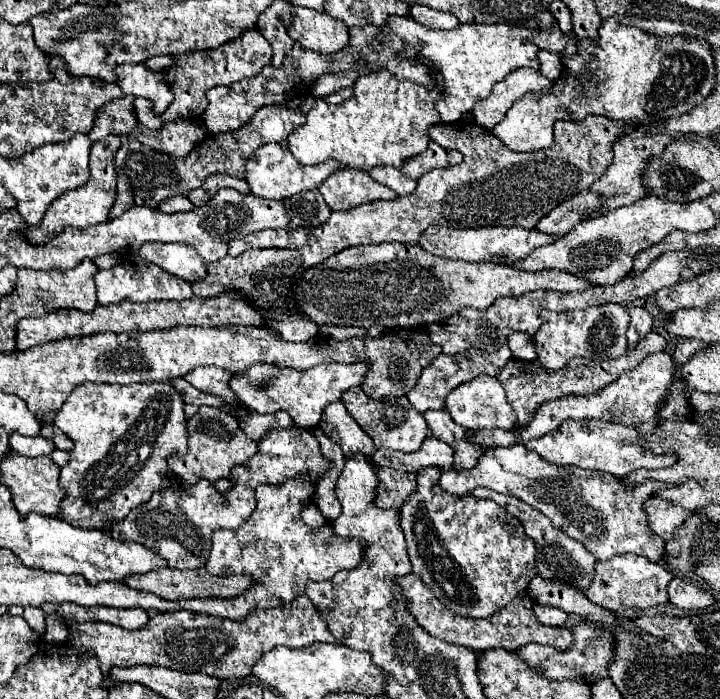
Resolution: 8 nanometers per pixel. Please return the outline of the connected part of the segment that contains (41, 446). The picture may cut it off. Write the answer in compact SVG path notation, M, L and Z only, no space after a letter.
M12 434L10 436L10 450L34 458L34 456L48 456L48 454L52 454L54 452L54 444L52 444L52 440L46 440L42 436L26 438L26 436Z

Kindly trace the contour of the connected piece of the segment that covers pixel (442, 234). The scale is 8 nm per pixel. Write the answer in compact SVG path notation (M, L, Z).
M432 226L426 228L418 240L418 244L436 256L444 258L456 258L466 262L494 262L494 264L514 264L524 260L524 256L530 256L530 252L538 246L552 244L554 238L550 234L542 234L536 230L524 230L518 226L504 228L504 226L490 226L490 228L444 228L444 226Z

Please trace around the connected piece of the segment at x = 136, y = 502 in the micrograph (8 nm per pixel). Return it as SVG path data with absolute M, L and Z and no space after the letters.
M94 382L78 384L56 414L54 424L74 442L70 450L70 460L60 470L60 486L78 486L74 494L70 492L62 500L62 510L58 516L80 528L100 530L108 520L124 520L132 508L144 504L154 492L168 488L176 480L176 474L168 468L166 458L174 454L184 456L188 452L184 400L168 382L130 386Z

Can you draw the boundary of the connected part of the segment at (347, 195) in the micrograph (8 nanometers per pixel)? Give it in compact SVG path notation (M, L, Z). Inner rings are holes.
M340 170L322 182L318 188L326 204L334 212L352 210L374 200L394 200L396 192L370 180L362 170Z

